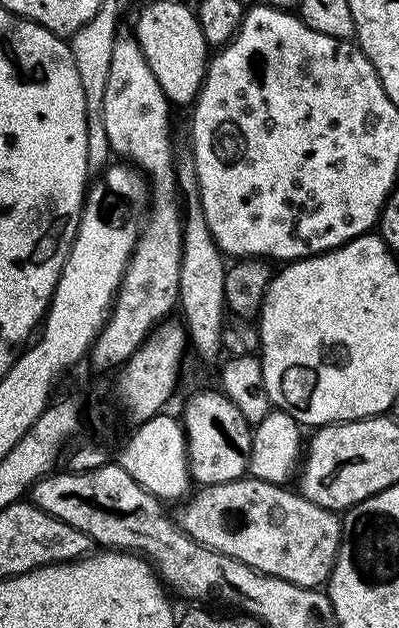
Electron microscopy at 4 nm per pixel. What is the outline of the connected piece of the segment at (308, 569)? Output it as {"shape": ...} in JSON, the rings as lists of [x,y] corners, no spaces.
{"shape":[[[249,475],[232,483],[203,485],[197,491],[199,493],[195,492],[181,506],[183,509],[176,513],[178,528],[184,530],[193,541],[212,551],[232,555],[232,559],[240,559],[240,563],[248,563],[248,567],[256,567],[256,571],[276,575],[276,579],[288,579],[288,583],[296,583],[300,587],[317,589],[330,580],[338,544],[342,541],[342,522],[335,510],[312,503],[301,492],[294,490],[293,493],[285,484],[274,485]]]}

